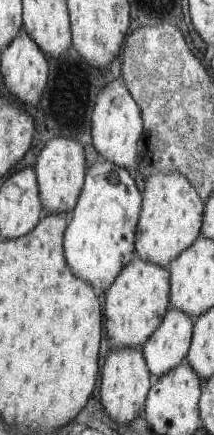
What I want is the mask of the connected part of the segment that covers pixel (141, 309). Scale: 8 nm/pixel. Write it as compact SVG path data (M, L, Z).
M135 253L134 259L109 287L105 298L103 309L106 316L105 332L114 344L112 350L119 347L131 349L142 347L161 325L161 320L169 308L169 272L163 270L163 266L141 260Z

